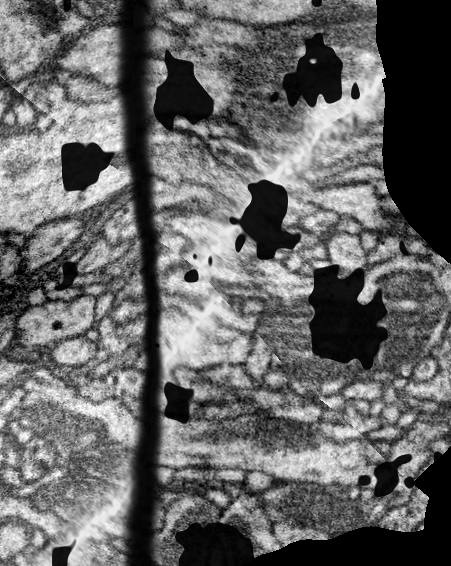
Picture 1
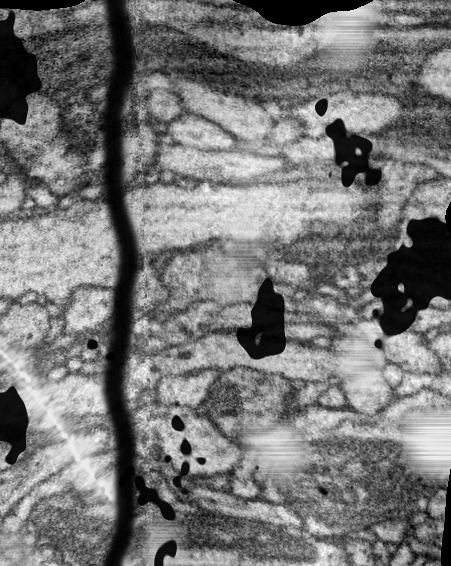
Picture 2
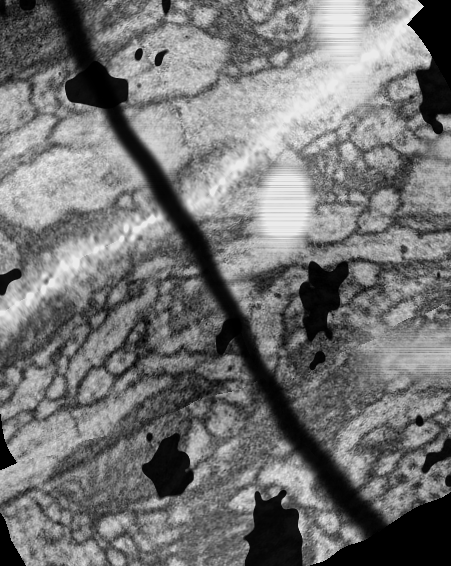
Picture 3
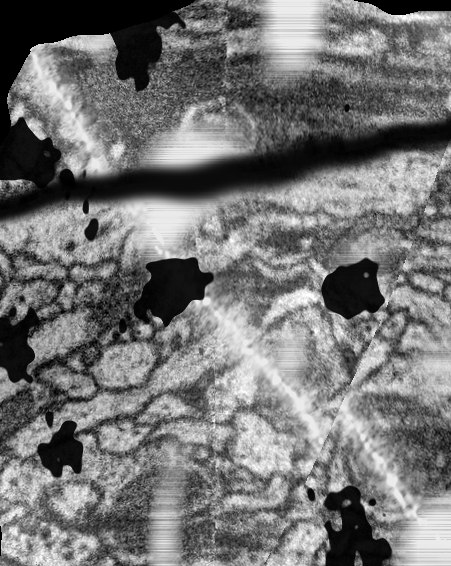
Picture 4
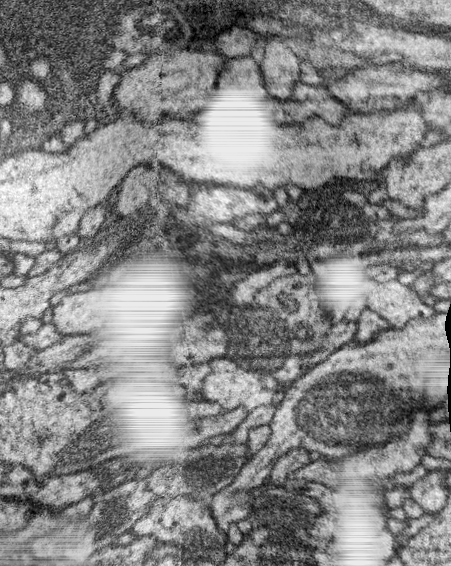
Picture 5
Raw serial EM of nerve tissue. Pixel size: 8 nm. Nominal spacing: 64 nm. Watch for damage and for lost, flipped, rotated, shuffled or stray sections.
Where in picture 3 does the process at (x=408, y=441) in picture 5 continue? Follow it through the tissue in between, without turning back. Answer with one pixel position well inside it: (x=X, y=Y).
(x=109, y=527)

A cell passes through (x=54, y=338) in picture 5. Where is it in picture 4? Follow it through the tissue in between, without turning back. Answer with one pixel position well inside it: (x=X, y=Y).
(x=74, y=385)

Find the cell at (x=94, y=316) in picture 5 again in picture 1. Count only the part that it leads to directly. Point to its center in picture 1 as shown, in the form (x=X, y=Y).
(x=56, y=322)

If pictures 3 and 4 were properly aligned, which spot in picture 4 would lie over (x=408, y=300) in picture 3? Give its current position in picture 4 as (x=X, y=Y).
(x=78, y=481)

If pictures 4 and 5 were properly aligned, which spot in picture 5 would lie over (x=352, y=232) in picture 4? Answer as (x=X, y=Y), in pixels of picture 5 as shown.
(x=325, y=204)

